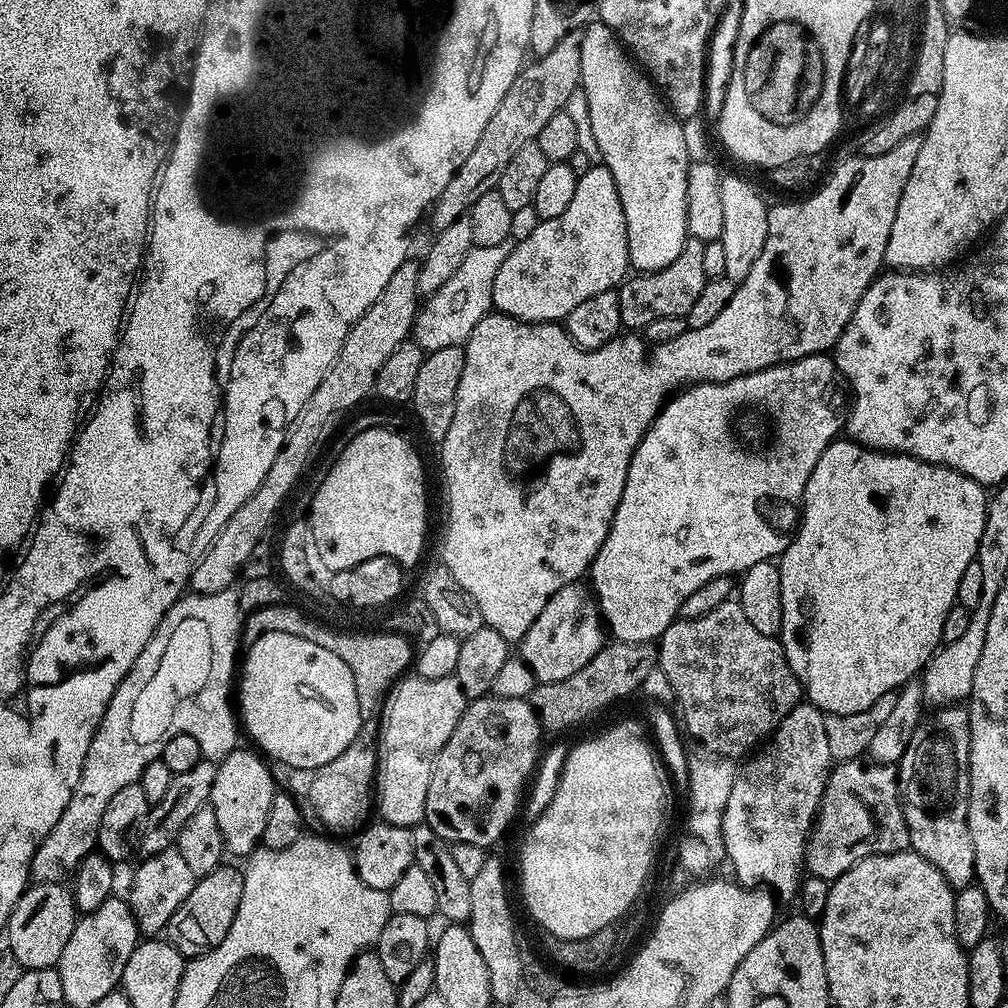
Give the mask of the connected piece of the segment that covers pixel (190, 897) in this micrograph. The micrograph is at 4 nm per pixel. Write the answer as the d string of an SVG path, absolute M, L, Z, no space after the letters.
M228 862L221 863L219 868L210 870L210 874L199 877L194 890L190 890L190 894L186 894L186 902L182 902L182 906L178 906L178 910L174 910L174 914L170 918L166 929L168 943L174 945L185 958L205 956L210 950L214 950L214 946L218 946L222 942L222 938L226 938L226 934L230 934L234 914L238 914L238 902L242 902L243 889L243 871L239 867L231 868Z

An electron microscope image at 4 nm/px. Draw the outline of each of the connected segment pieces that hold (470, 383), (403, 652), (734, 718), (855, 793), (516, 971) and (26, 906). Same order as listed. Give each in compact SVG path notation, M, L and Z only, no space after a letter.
M923 135L911 136L902 138L902 142L898 142L894 150L886 150L886 154L853 154L849 160L842 161L833 170L828 181L824 180L815 191L808 194L813 196L808 196L797 204L773 203L768 210L768 229L766 242L762 245L762 254L758 254L754 266L750 266L750 274L746 274L746 278L737 283L734 298L726 302L726 310L722 310L722 314L718 314L714 322L709 322L701 328L688 328L686 332L679 334L678 338L653 344L649 348L643 335L621 334L606 342L606 346L586 350L578 347L568 337L568 330L563 323L528 324L525 320L495 310L482 317L478 326L470 330L470 338L462 345L464 365L462 382L458 382L458 402L454 402L454 419L450 422L450 430L446 430L446 438L438 444L440 464L444 467L444 488L448 491L448 529L444 532L442 563L448 567L450 574L454 574L458 586L462 586L462 590L466 590L470 598L474 598L478 610L482 610L482 618L487 627L498 630L498 634L502 634L502 638L510 642L519 642L526 634L526 630L530 630L534 618L542 614L546 602L550 602L550 598L554 598L554 594L562 590L562 586L579 581L579 576L589 571L598 550L602 550L602 542L606 542L606 534L610 534L612 519L622 498L622 490L626 486L630 458L634 458L638 442L642 442L646 430L652 425L669 397L693 384L726 382L751 372L772 368L776 364L788 364L791 360L818 356L835 349L838 338L846 330L862 294L866 294L872 281L885 267L884 255L886 242L890 238L890 226L894 226L894 214L898 210L898 202L902 202L902 190L906 190L910 170L914 170L914 158L918 158L918 150L922 150L923 141Z
M288 602L259 608L243 617L242 640L245 645L258 642L258 638L262 638L262 634L267 632L289 632L295 636L306 636L318 642L318 646L326 646L326 650L338 654L338 658L342 658L342 662L350 666L350 674L354 674L354 686L358 690L358 706L364 715L354 742L350 742L350 746L346 746L346 750L342 750L342 754L338 754L334 762L326 762L326 766L295 768L286 766L286 762L272 760L270 767L272 779L277 785L283 791L289 792L300 803L301 808L311 815L313 812L318 823L325 824L332 832L353 831L352 833L355 833L369 819L367 818L368 811L373 811L374 808L376 757L378 755L377 717L384 707L384 700L392 690L392 685L405 675L404 667L407 664L409 667L413 663L414 648L411 648L413 645L409 637L391 630L335 632L334 629L327 628L326 625L319 624L316 620L311 620L306 613L291 608Z
M735 599L722 602L722 606L702 614L702 618L673 620L658 641L658 671L666 674L666 682L670 682L674 704L680 707L683 731L708 751L705 753L716 758L747 757L771 737L782 718L802 700L800 677L790 670L783 644L775 636L754 630Z
M846 760L837 763L835 767L833 767L826 782L826 790L822 794L822 802L820 803L820 810L816 817L816 822L812 826L812 831L808 834L808 845L804 851L804 863L809 873L812 871L818 879L825 880L825 882L837 880L839 876L846 874L846 870L850 870L850 866L862 862L862 858L877 856L878 854L890 854L891 852L902 852L910 845L910 834L908 833L906 822L904 821L904 806L900 802L900 782L897 769L890 764L877 764L875 762L864 763L865 762L861 762L860 760Z
M492 854L485 855L482 870L478 870L478 874L474 874L474 878L470 880L470 918L466 927L474 938L474 946L478 946L478 954L482 954L482 962L486 962L486 974L490 974L490 994L493 1001L497 1005L510 1003L519 992L522 992L522 950L516 941L516 920L512 917L512 904L508 901L508 884L504 881L504 868Z
M33 883L25 888L24 893L18 898L8 919L7 951L12 952L14 958L18 958L18 962L25 969L55 968L60 963L62 950L66 950L66 942L70 942L70 934L77 919L78 913L76 903L72 901L71 887L63 883Z

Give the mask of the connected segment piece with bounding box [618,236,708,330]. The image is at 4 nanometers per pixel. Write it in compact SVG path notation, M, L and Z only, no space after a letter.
M689 236L682 246L682 254L670 262L670 266L662 266L662 270L632 274L618 288L618 311L622 313L622 325L628 330L643 330L650 322L658 318L687 317L690 306L702 294L702 286L706 286L706 270L704 269L704 243L698 238Z

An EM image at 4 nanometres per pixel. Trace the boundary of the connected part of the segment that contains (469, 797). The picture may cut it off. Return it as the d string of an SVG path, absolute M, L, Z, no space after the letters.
M489 694L487 696L481 696L479 700L471 701L465 707L458 726L454 726L454 734L450 734L450 738L442 746L442 750L434 762L434 770L430 774L430 790L426 790L426 810L424 811L423 823L430 825L434 830L434 834L438 834L443 840L449 841L452 844L476 844L480 848L487 849L489 847L488 844L494 843L507 830L508 823L511 822L512 815L516 812L516 807L518 809L521 807L522 794L520 798L520 791L525 791L530 777L536 772L538 757L542 752L542 747L540 748L540 736L542 737L540 720L527 699L502 698L501 696Z

